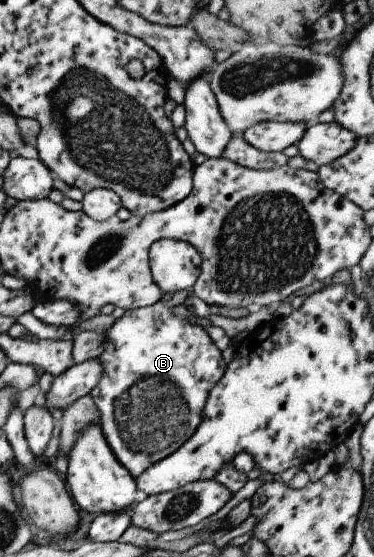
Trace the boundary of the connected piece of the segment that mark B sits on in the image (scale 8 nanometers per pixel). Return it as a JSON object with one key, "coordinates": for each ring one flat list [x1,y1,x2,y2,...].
{"coordinates":[[161,300,153,305,138,307,137,309,125,309,124,314,117,318,106,331,107,343,105,351,99,354,103,373,101,379,96,386,89,392,88,396,92,396,92,400,99,412,98,424,104,435,108,448,112,451,114,458,128,471,128,474,135,479,139,474,142,474,151,464,162,460,165,456,172,454,183,442,186,442,190,435,195,431,201,419,201,412,205,405,205,400,209,395,209,390,222,378,226,364,222,361,220,351,210,338,204,332,201,326,190,324,178,316,172,315,169,308,163,306]]}

